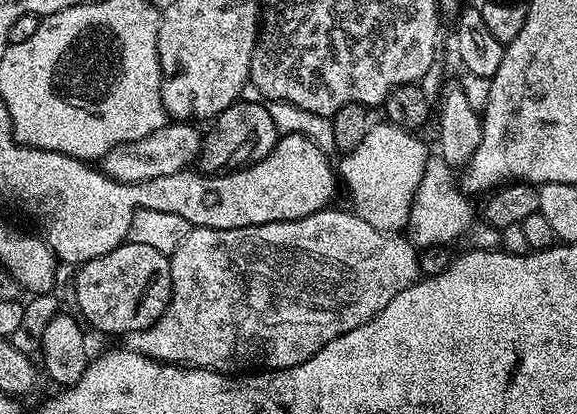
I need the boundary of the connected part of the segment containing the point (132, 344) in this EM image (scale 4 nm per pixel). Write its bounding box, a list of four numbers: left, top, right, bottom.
[127,207,421,375]

